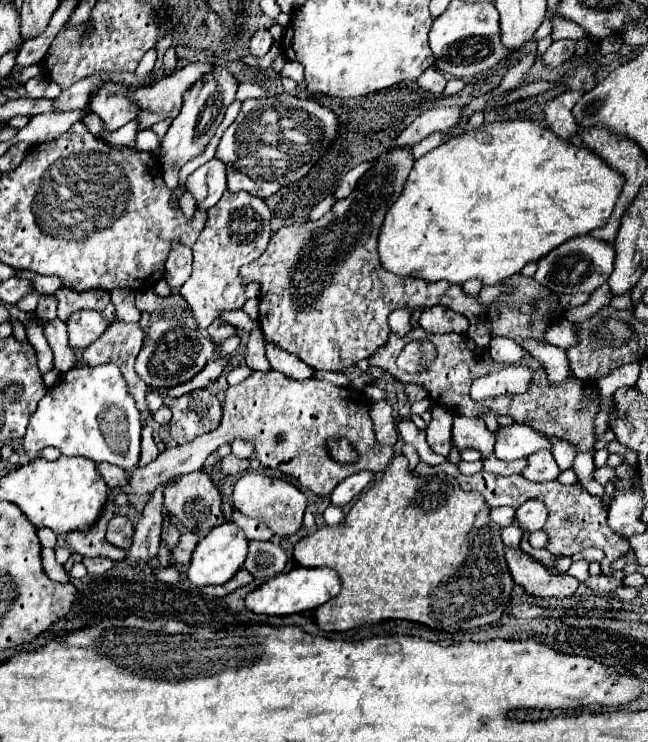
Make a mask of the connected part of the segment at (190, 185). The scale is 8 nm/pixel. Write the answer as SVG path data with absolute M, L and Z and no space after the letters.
M219 159L207 161L187 177L185 187L195 197L197 207L203 211L209 211L227 189L225 163Z

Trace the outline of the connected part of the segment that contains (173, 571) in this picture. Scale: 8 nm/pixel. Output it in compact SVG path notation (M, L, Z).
M167 567L167 569L153 569L153 573L155 573L155 577L161 577L161 581L165 581L165 583L177 583L179 579L181 579L181 571L177 569L177 567Z

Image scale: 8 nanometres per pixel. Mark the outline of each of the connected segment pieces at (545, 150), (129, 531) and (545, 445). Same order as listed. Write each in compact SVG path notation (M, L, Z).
M531 121L489 123L477 131L471 129L469 133L463 133L457 139L449 139L441 147L429 151L425 157L415 161L415 167L413 167L407 183L405 183L401 197L389 207L389 211L385 215L385 223L383 223L381 233L379 233L379 257L381 257L383 267L395 275L419 277L419 279L425 279L431 283L441 281L441 279L445 279L449 283L465 283L469 279L481 279L485 285L495 285L503 279L519 273L527 263L539 261L541 257L545 257L549 251L553 251L561 243L569 241L571 237L589 235L593 229L603 227L607 223L611 211L613 211L613 205L621 193L623 183L625 183L623 175L617 173L615 169L611 169L599 155L595 155L593 151L589 151L585 147L571 145L569 141L557 137L551 129L543 129Z
M115 515L111 521L109 521L109 527L107 527L107 541L115 547L121 547L121 549L129 549L131 547L131 541L133 541L133 523L123 517L123 515Z
M509 425L495 433L495 455L503 461L515 461L533 455L541 449L551 449L551 441L547 435L535 431L529 425Z

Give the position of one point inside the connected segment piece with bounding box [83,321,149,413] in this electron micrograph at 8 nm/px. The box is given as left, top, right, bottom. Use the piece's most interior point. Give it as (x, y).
(120, 344)

